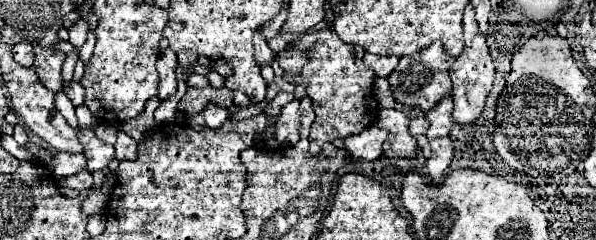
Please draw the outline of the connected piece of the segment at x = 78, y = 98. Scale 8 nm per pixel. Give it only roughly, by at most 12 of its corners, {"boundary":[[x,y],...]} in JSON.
{"boundary":[[72,80],[65,95],[73,105],[83,103],[83,87]]}

